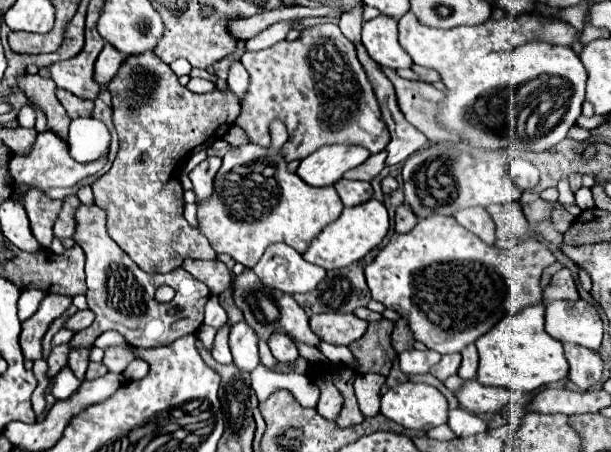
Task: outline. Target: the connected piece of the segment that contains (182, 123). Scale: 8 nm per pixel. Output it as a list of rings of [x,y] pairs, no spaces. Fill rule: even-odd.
[[[143,52],[141,56],[125,58],[125,64],[119,68],[115,80],[109,84],[109,92],[113,96],[113,122],[121,144],[111,170],[91,186],[95,194],[95,204],[107,214],[109,236],[145,272],[171,272],[179,268],[185,258],[217,258],[209,240],[199,230],[191,228],[183,218],[185,202],[179,174],[189,152],[209,148],[233,126],[241,110],[239,98],[229,88],[223,92],[215,88],[209,94],[189,92],[177,82],[171,68],[163,60],[159,60],[155,52]]]

